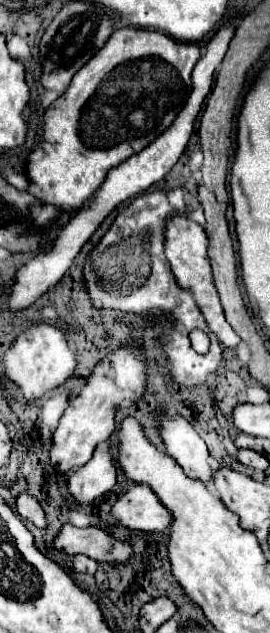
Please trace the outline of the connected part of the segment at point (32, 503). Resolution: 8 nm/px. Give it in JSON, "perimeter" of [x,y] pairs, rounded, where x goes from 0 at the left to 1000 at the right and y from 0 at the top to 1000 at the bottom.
{"perimeter":[[[104,779],[67,782],[67,788],[59,788],[59,804],[67,804],[67,810],[74,810],[81,817],[96,817],[104,823],[119,823],[133,833],[148,833],[148,836],[170,836],[170,833],[178,833],[163,804],[156,804],[148,795],[141,795],[126,785],[111,785]]]}

